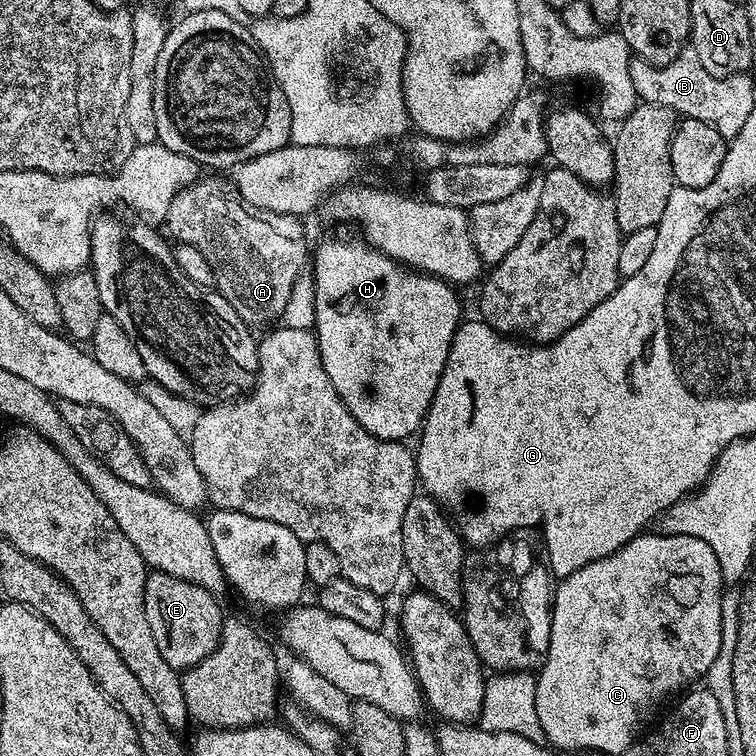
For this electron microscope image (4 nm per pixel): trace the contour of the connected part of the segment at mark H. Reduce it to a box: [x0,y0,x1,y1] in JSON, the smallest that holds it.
[310,240,462,442]

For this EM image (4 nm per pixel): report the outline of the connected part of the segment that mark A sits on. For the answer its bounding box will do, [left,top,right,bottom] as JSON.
[167,178,310,325]

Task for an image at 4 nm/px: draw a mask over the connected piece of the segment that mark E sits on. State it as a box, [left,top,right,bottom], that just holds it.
[144,571,225,668]

